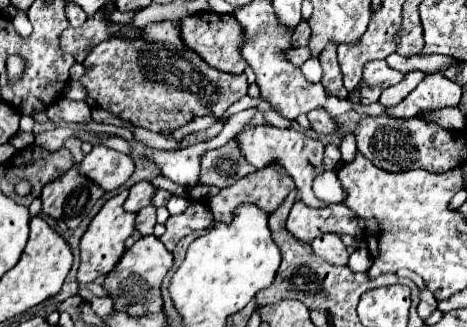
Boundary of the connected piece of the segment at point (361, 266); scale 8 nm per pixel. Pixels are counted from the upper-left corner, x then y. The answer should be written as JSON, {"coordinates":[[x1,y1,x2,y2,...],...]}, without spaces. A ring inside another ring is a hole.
{"coordinates":[[358,248,356,252,350,254,350,262,348,262,350,270,354,270,354,272,368,272,370,266,372,266,372,258,370,258,366,248]]}

